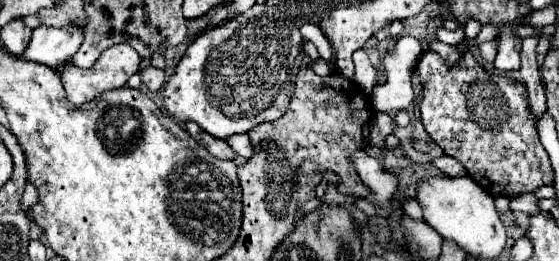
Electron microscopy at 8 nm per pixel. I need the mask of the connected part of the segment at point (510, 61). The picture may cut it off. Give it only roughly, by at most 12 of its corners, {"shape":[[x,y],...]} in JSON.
{"shape":[[514,27],[500,33],[494,67],[520,69],[520,39]]}

